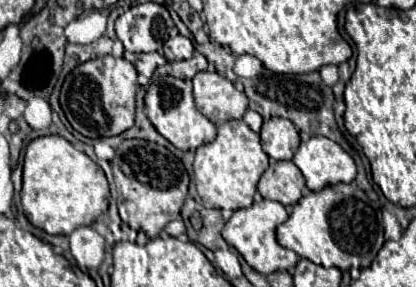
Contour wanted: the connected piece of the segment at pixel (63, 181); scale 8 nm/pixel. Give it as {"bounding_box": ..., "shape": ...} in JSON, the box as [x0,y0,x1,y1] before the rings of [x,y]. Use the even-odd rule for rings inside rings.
{"bounding_box":[20,135,110,235],"shape":[[[46,135],[30,141],[26,147],[20,195],[21,209],[34,227],[50,235],[70,235],[82,225],[92,225],[92,221],[108,209],[110,189],[98,163],[72,147],[64,137]]]}

